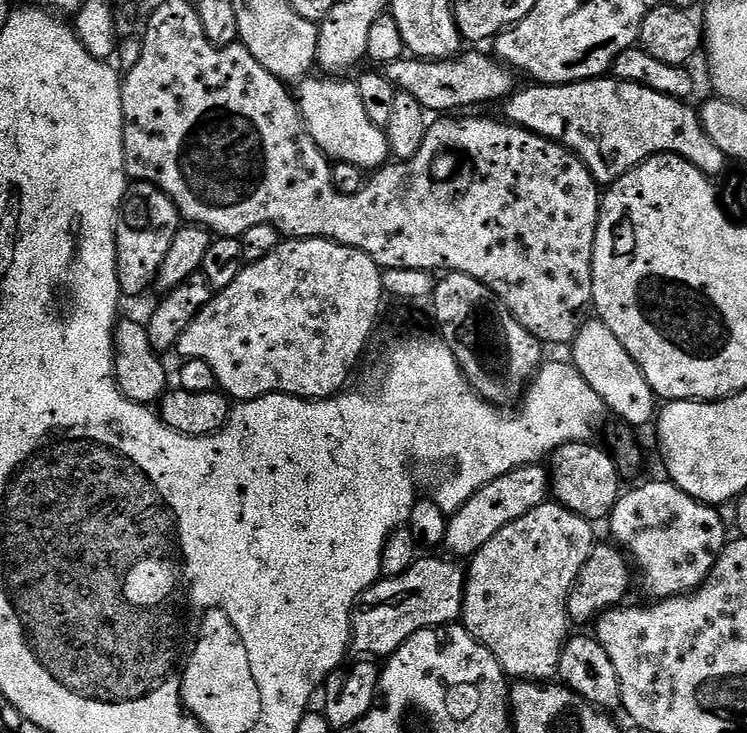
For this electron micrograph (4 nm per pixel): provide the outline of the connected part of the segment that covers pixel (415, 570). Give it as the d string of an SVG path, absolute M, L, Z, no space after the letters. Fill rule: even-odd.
M436 554L425 556L428 556L425 560L424 557L417 559L416 563L410 566L410 570L406 570L406 574L381 578L360 595L360 602L352 614L350 648L353 653L361 652L364 655L361 657L364 658L376 658L372 656L387 658L393 656L411 636L418 634L418 630L443 628L445 624L454 624L461 619L464 610L465 565L452 558L439 560Z

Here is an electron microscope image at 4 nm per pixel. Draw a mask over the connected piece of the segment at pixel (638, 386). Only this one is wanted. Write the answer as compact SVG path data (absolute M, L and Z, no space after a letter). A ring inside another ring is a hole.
M598 318L589 319L581 323L578 334L571 342L571 363L590 382L592 389L604 399L604 407L620 420L625 420L625 425L641 430L653 423L658 415L658 397L653 392L650 382L642 374L640 367L630 358L626 346L614 338L614 334Z

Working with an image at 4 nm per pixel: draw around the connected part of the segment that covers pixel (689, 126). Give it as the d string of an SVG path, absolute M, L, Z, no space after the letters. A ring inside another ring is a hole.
M597 78L594 80L580 80L577 84L549 84L547 86L532 86L536 88L524 88L513 91L507 100L503 101L502 113L503 119L509 124L516 124L519 128L530 130L534 134L538 134L547 140L553 140L555 144L561 144L564 148L568 148L576 154L576 157L588 167L590 174L596 179L597 184L607 186L618 182L618 178L625 176L630 170L634 170L643 160L649 160L652 156L681 156L686 158L686 162L690 162L699 172L709 178L717 178L724 172L724 164L726 165L726 157L722 154L722 150L718 150L718 146L710 140L710 134L706 132L700 121L700 113L695 107L691 108L691 103L675 100L666 94L658 94L658 90L650 90L641 84L631 84L625 80L615 78Z

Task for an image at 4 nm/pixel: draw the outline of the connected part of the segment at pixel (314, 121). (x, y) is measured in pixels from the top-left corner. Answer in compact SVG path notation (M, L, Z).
M305 78L295 85L294 99L300 105L300 117L308 127L308 133L329 161L365 170L379 170L389 163L388 133L370 122L355 83L343 84L340 78L312 79Z

